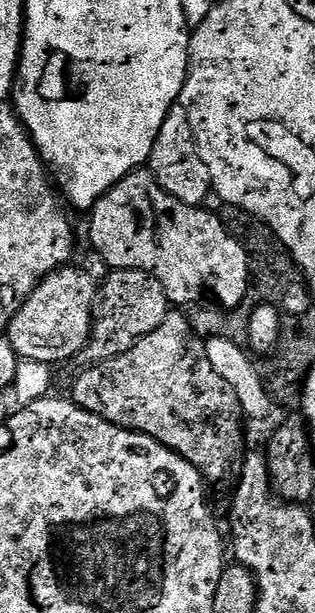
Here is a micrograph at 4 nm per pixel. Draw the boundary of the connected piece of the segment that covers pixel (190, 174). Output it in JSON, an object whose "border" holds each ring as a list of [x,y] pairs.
{"border":[[[179,103],[172,106],[172,110],[166,115],[166,120],[158,131],[158,139],[154,139],[147,168],[152,170],[154,179],[167,193],[187,205],[203,206],[207,202],[204,200],[213,192],[209,168],[199,154],[186,108]]]}

